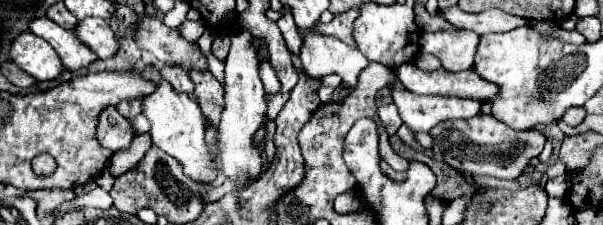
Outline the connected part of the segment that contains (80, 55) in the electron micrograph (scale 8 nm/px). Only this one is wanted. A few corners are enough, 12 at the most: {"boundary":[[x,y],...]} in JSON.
{"boundary":[[48,18],[32,20],[30,32],[58,52],[70,72],[98,56],[74,32]]}

